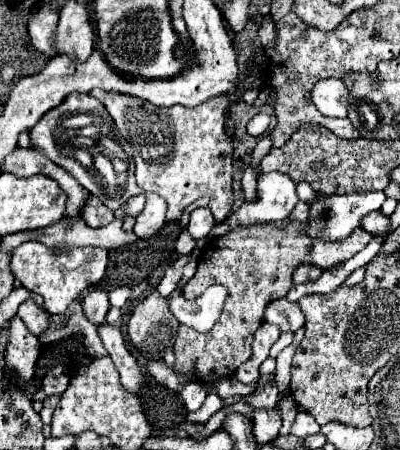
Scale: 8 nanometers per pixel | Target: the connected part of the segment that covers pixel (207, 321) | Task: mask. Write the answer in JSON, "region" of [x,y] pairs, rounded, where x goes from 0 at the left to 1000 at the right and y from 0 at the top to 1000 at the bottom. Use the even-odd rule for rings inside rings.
{"region":[[[523,642],[488,669],[468,669],[453,656],[453,647],[433,647],[418,664],[423,664],[423,687],[433,691],[433,700],[443,704],[443,713],[453,722],[478,727],[498,740],[518,740],[543,718],[543,660],[538,656],[543,651],[538,647],[528,651],[528,642]],[[523,687],[528,687],[528,700],[513,704]]]}

